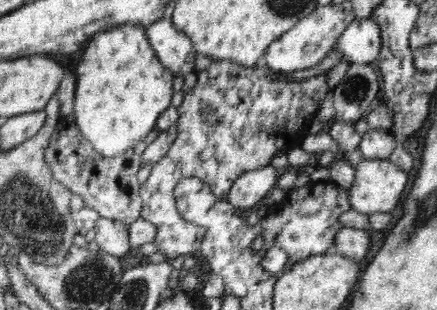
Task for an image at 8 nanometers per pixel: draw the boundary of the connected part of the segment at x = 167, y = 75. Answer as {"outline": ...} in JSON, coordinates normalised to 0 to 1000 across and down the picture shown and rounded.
{"outline":[[[265,81],[211,113],[174,213],[172,248],[165,365],[174,400],[211,474],[249,510],[330,452],[396,323],[398,242],[362,194],[330,81]]]}

